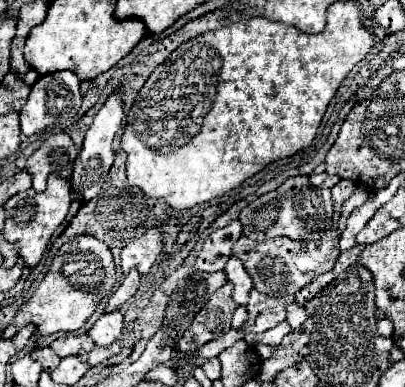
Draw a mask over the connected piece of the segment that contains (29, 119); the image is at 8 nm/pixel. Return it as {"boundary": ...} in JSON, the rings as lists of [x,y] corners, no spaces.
{"boundary":[[[58,71],[58,73],[50,73],[50,75],[38,77],[38,81],[32,85],[32,91],[30,91],[30,97],[28,97],[26,105],[20,111],[22,133],[24,135],[34,135],[34,133],[40,133],[46,127],[72,123],[74,117],[78,115],[80,103],[82,103],[80,79],[78,79],[76,73],[72,73],[72,71]]]}

